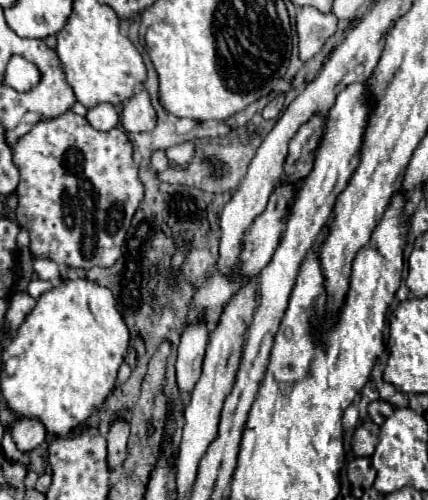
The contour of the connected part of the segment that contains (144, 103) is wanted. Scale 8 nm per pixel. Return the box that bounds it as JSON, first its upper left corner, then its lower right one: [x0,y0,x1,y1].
[120,89,156,133]

